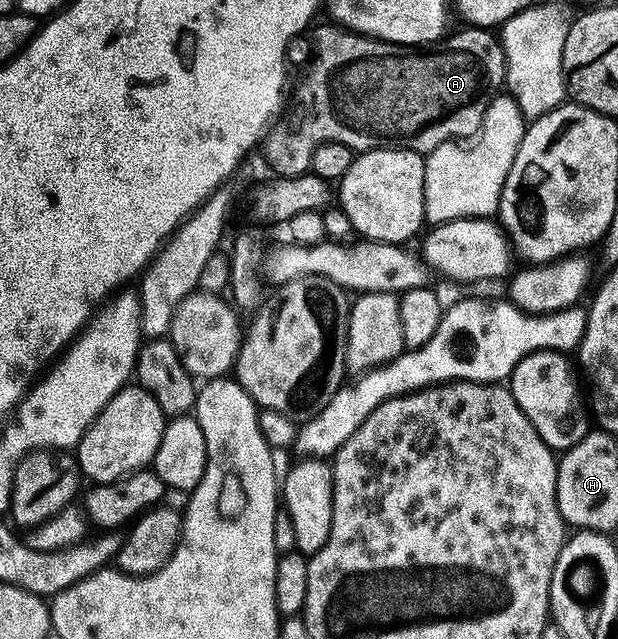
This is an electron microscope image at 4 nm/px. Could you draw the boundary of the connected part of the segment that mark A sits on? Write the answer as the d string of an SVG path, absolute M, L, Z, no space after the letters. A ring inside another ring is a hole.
M464 28L461 34L455 34L427 48L400 46L400 52L392 56L370 54L342 62L334 68L309 69L307 74L312 78L314 90L306 92L314 92L314 96L303 99L302 112L297 116L292 132L284 134L276 130L265 141L266 158L274 174L300 178L311 173L314 156L325 144L342 144L358 154L395 148L427 156L448 142L471 139L484 125L488 106L505 89L508 57L504 55L501 39L491 29ZM318 96L328 98L330 103L323 104L318 101Z

